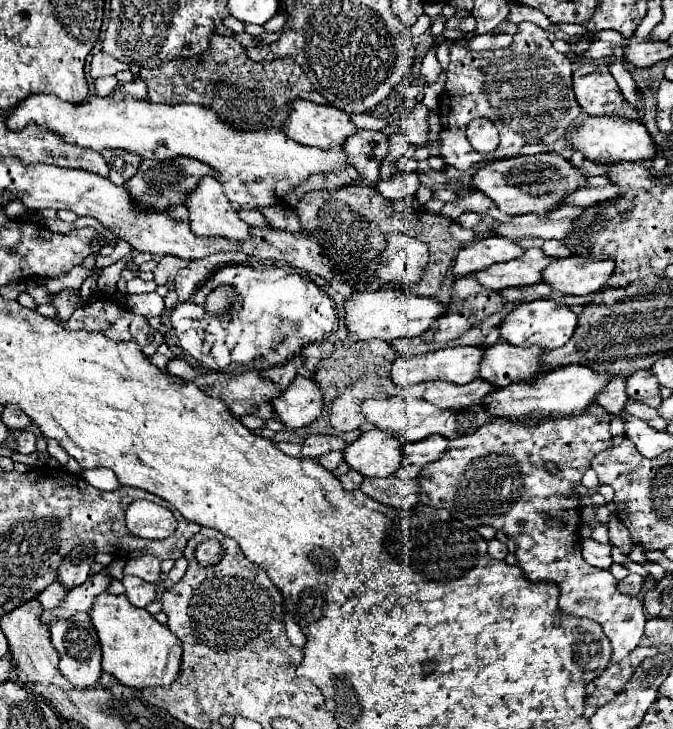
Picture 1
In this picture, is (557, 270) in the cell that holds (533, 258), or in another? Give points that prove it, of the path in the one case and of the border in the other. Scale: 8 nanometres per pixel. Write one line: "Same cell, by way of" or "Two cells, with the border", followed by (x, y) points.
Two cells, with the border (541, 280), (542, 271), (546, 267), (548, 267), (548, 265), (550, 265), (552, 261), (555, 261), (556, 259)

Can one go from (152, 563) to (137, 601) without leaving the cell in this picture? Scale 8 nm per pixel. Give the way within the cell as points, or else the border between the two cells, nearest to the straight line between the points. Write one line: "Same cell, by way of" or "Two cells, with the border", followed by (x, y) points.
Two cells, with the border (124, 574), (135, 575), (136, 577), (139, 577), (140, 579), (147, 581), (148, 583), (158, 584)

